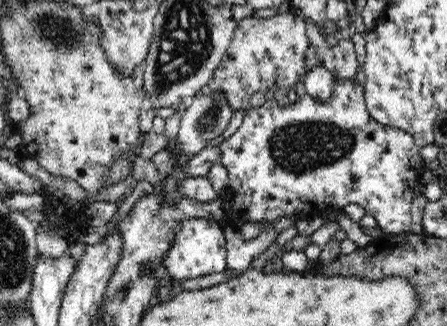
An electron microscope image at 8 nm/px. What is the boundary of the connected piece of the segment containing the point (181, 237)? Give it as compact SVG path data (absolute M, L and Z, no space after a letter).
M184 220L181 230L175 233L174 247L166 255L164 266L172 279L187 280L220 273L227 269L226 238L221 223L216 220Z

